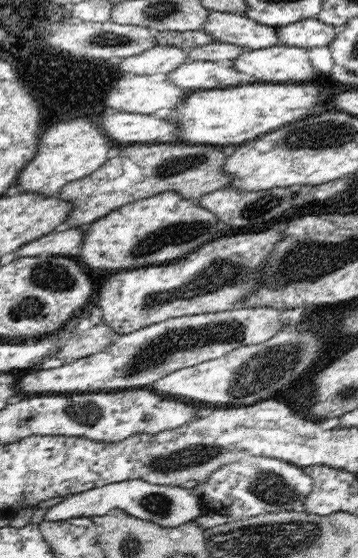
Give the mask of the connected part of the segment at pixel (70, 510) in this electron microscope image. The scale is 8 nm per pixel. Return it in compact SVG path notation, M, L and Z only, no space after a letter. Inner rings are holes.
M140 479L115 482L100 488L70 495L56 506L49 507L44 521L54 522L70 518L105 516L111 509L125 511L130 517L153 522L164 528L181 526L199 517L200 503L190 490L181 486L159 485Z

